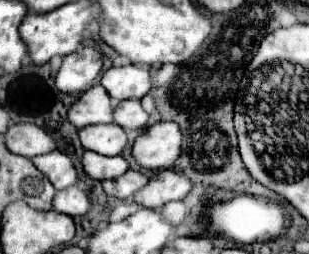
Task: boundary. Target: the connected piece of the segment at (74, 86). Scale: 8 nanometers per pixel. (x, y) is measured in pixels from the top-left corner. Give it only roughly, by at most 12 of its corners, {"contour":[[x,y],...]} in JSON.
{"contour":[[95,48],[63,58],[55,84],[67,94],[85,92],[103,66]]}

